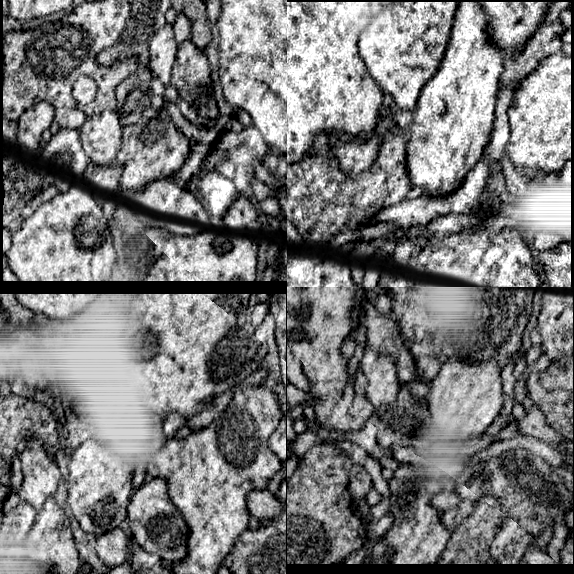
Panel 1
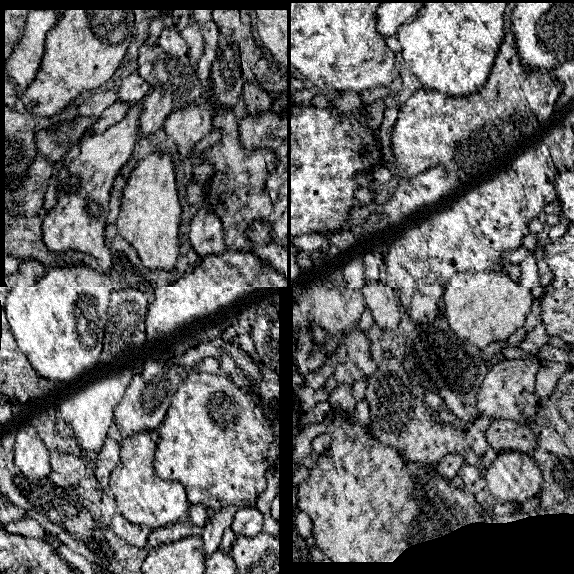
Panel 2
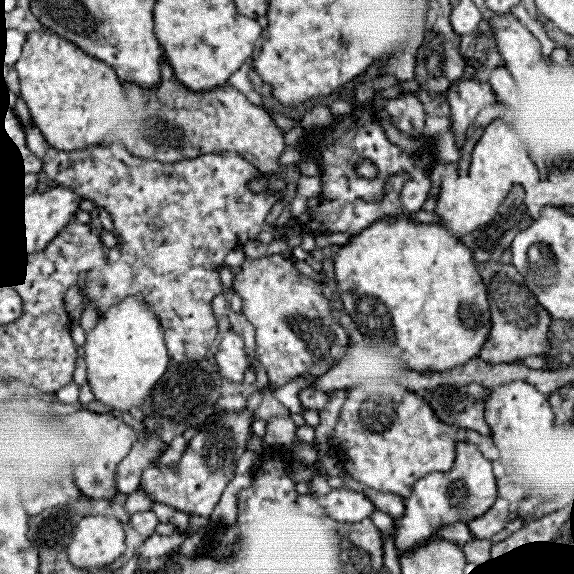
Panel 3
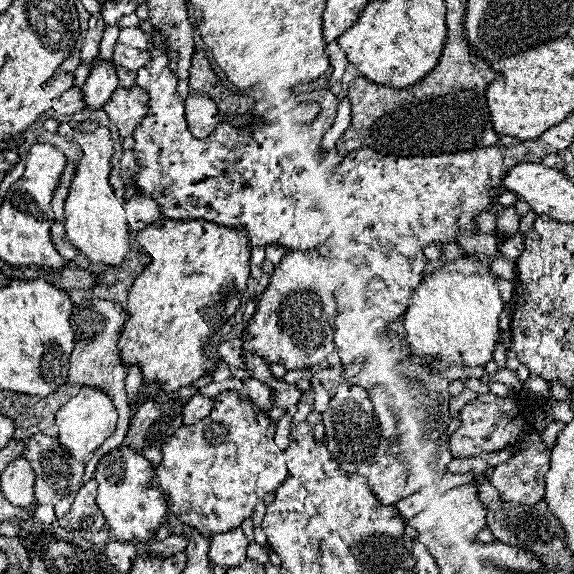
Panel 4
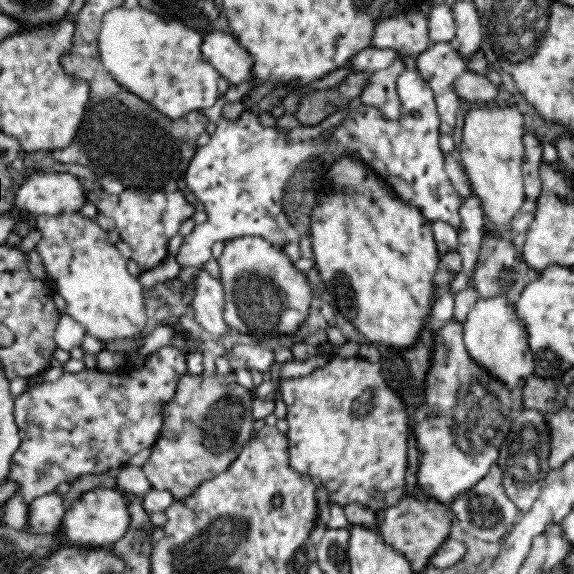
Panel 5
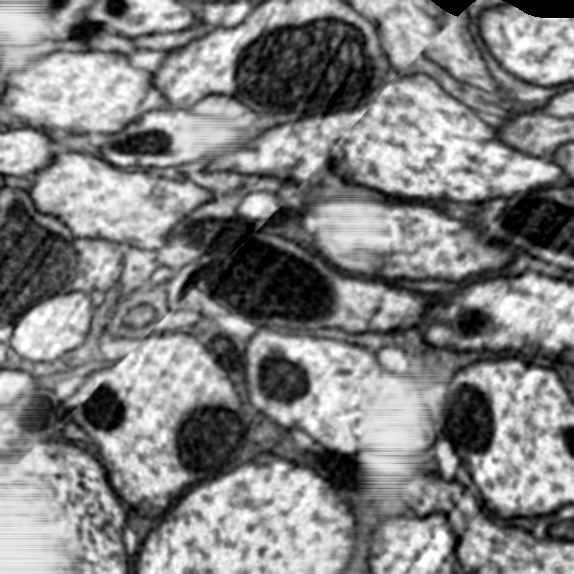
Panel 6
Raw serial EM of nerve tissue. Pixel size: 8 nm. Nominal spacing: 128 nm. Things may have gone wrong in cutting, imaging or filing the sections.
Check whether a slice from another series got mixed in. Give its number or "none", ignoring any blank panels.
6

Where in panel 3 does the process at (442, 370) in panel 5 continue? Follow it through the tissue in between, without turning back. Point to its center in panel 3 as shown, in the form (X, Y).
(469, 489)

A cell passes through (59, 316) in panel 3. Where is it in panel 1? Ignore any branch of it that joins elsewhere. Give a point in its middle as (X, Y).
(565, 322)

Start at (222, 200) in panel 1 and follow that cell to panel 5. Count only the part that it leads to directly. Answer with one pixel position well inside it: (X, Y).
(445, 235)

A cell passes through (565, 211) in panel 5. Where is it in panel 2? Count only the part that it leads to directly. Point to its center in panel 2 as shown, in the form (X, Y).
(77, 222)

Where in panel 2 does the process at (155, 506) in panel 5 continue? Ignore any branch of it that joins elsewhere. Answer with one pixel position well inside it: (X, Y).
(450, 466)

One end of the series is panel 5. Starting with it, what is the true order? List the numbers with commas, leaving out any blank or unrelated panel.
5, 4, 2, 3, 1

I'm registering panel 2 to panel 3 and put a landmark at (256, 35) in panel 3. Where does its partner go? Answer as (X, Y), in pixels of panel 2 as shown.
(400, 43)

